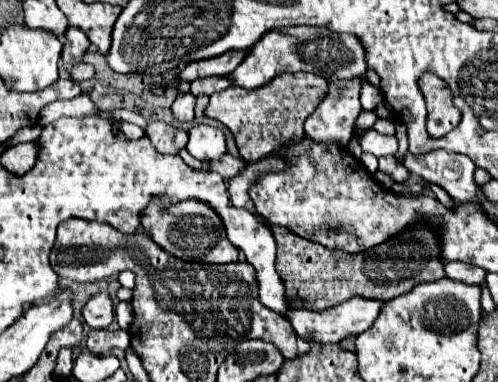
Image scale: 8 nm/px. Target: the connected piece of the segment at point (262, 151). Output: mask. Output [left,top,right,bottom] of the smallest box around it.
[205,72,327,162]

